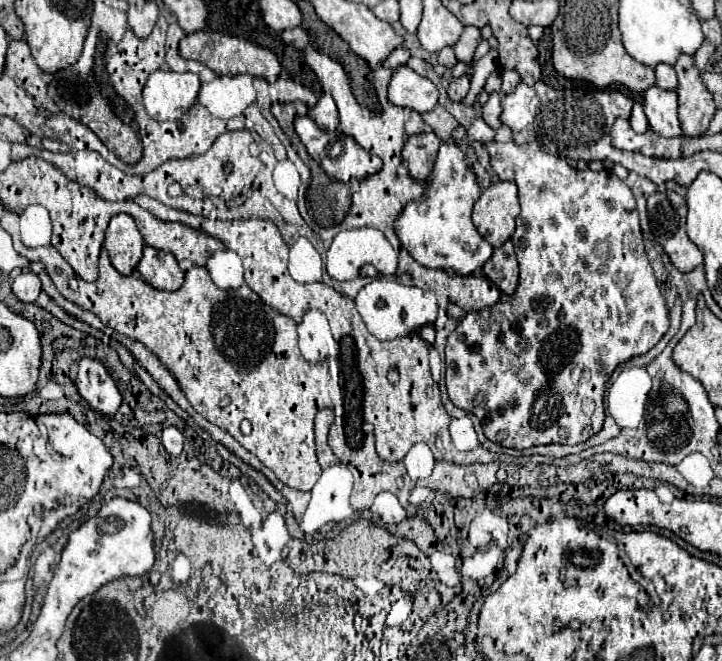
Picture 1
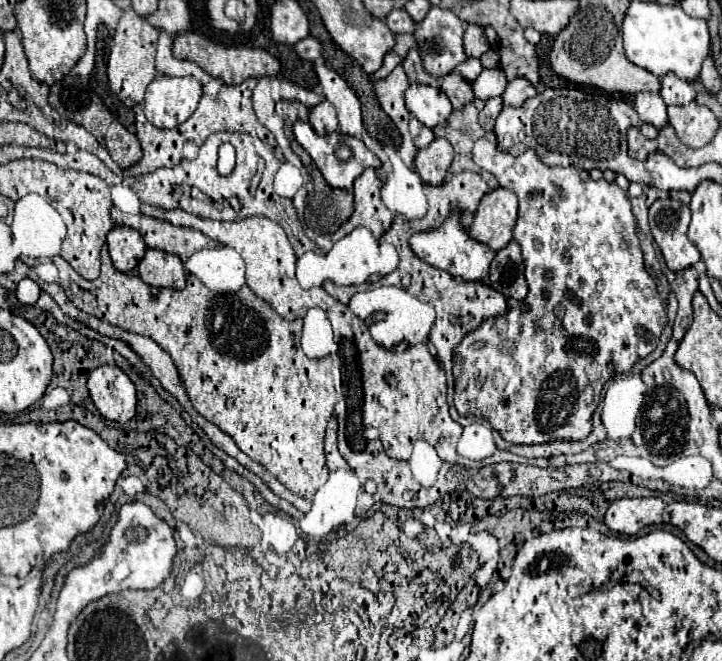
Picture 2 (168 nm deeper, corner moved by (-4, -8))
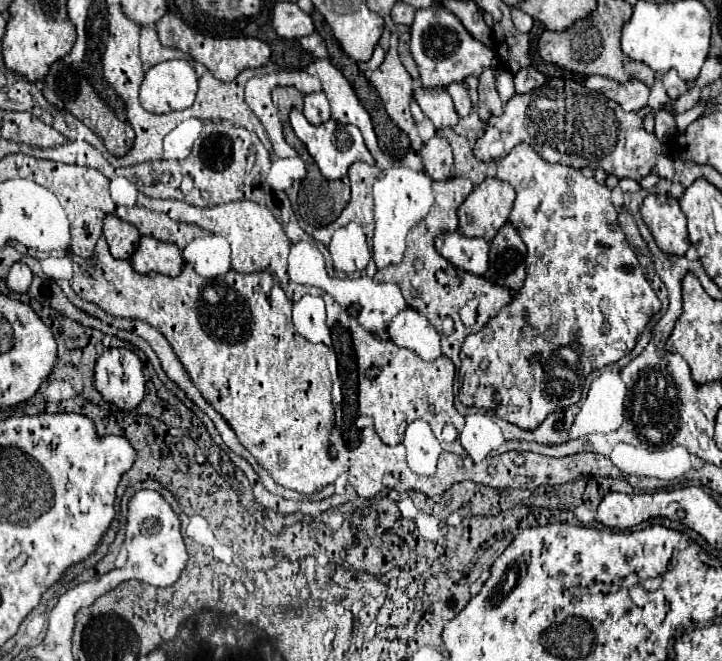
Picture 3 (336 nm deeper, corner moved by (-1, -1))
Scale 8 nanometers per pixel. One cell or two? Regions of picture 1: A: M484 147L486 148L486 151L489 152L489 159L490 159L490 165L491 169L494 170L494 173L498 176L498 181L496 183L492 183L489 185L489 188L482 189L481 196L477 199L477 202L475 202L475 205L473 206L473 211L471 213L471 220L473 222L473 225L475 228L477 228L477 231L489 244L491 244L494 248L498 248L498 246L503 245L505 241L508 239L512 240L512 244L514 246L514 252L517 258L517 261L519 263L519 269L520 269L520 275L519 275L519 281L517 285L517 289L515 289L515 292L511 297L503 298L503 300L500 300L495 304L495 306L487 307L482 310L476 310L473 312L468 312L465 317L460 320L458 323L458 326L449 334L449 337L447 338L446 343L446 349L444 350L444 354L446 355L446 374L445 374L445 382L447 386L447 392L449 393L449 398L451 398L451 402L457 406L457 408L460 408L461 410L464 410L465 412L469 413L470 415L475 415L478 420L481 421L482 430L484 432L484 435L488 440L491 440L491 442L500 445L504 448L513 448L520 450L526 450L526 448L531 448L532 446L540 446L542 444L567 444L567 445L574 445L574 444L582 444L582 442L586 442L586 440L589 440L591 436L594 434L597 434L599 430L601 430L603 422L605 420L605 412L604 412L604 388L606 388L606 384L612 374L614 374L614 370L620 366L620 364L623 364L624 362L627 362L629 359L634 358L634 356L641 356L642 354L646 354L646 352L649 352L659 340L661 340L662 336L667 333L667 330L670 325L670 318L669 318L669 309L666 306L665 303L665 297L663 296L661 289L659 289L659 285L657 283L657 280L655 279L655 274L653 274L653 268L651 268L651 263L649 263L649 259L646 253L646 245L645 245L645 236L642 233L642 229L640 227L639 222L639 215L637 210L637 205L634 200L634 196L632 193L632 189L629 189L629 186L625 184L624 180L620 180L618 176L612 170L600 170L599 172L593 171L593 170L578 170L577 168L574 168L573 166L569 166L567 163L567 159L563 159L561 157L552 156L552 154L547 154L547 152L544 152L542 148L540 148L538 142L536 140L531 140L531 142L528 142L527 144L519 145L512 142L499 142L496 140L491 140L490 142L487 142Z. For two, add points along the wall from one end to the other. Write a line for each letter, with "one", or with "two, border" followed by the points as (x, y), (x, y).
A: two, border (499, 180), (510, 180), (517, 188), (519, 210), (510, 239)

